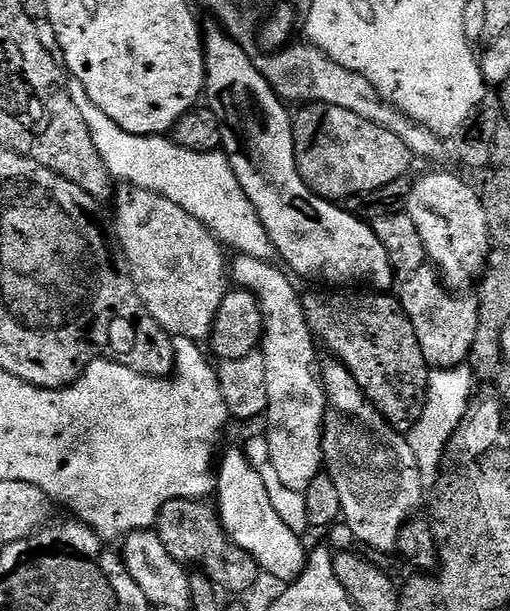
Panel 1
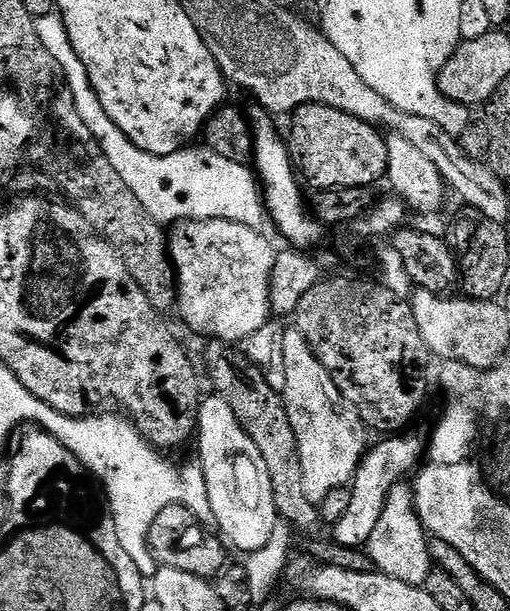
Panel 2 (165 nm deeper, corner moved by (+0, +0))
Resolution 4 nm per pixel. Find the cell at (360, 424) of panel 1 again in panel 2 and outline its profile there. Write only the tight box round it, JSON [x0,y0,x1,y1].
[366,482,434,587]

